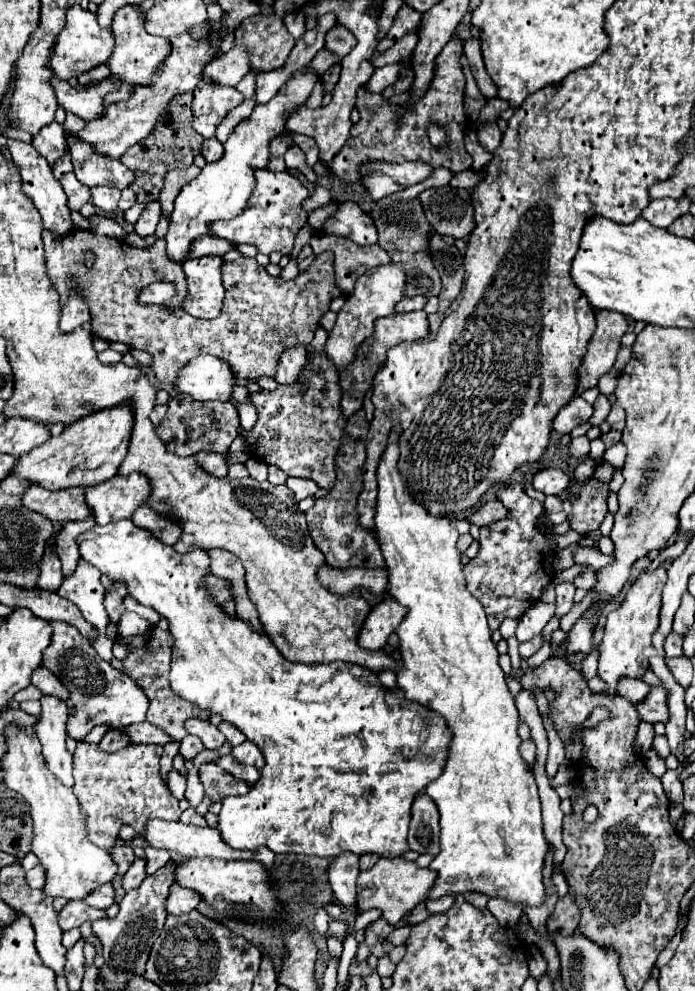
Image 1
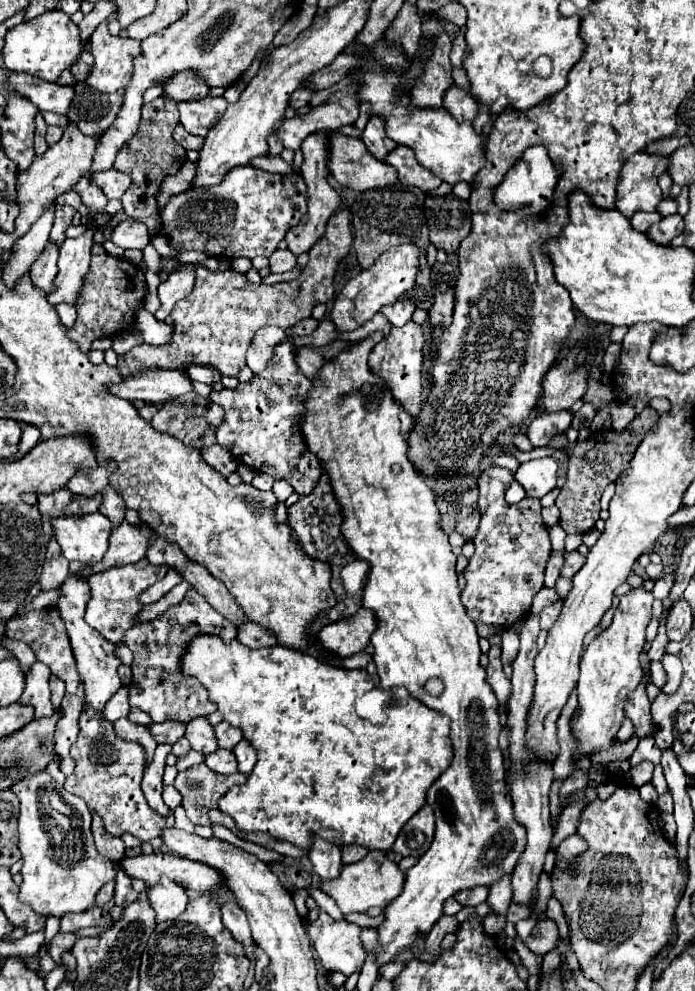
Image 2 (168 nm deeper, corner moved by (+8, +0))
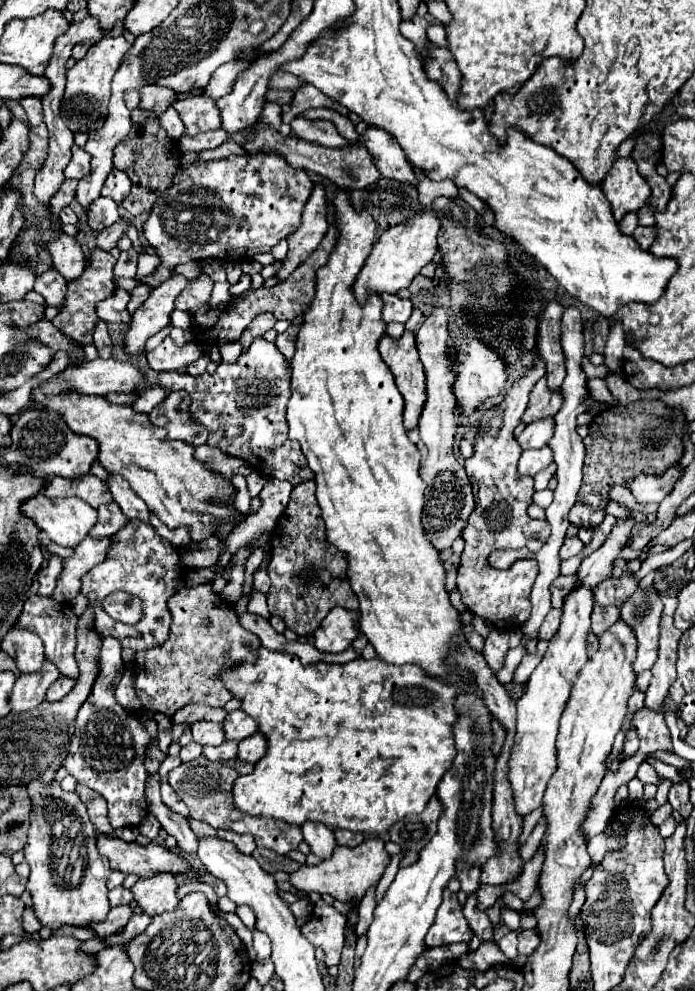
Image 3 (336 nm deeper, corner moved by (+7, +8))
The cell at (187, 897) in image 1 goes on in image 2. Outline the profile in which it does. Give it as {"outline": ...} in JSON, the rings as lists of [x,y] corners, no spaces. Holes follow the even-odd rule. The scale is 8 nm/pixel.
{"outline":[[[161,878],[157,886],[151,886],[147,892],[147,898],[149,898],[151,908],[155,910],[157,922],[177,918],[185,910],[187,900],[189,900],[185,894],[185,888],[181,888],[179,884],[175,884],[169,878]]]}

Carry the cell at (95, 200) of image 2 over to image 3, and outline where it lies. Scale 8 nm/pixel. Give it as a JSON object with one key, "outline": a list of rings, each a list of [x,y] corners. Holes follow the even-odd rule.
{"outline":[[[74,146],[72,150],[72,160],[64,170],[66,178],[74,178],[74,180],[82,180],[84,176],[90,174],[90,154],[78,146]]]}

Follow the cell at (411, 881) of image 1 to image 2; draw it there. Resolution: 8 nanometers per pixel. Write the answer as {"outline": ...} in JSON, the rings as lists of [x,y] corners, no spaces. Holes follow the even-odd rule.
{"outline":[[[371,850],[363,860],[353,862],[353,864],[345,864],[341,868],[339,878],[335,878],[333,882],[319,882],[319,890],[325,892],[327,896],[331,896],[339,910],[343,914],[351,914],[351,912],[367,912],[371,906],[387,906],[393,898],[397,898],[397,894],[401,894],[403,890],[403,878],[405,874],[397,868],[397,864],[393,860],[387,858],[385,852],[381,850]]]}

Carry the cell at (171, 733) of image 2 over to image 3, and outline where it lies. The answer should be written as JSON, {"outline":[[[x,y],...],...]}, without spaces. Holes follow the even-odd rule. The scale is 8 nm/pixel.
{"outline":[[[190,704],[190,706],[184,706],[182,710],[178,710],[170,720],[172,720],[172,724],[194,724],[198,720],[222,722],[224,716],[226,716],[224,708],[210,708],[210,706],[202,706],[202,704]]]}

